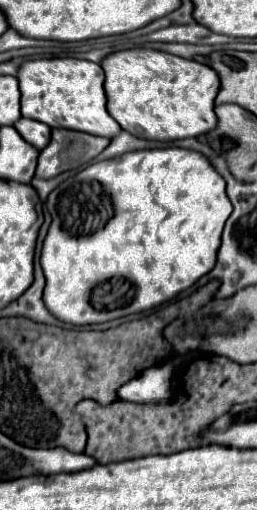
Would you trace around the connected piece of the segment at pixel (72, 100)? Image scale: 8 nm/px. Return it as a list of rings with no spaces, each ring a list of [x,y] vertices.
[[[42,58],[28,60],[18,70],[18,86],[22,94],[22,116],[46,122],[50,128],[70,128],[88,134],[114,138],[122,128],[106,110],[104,70],[100,64],[80,58]]]

